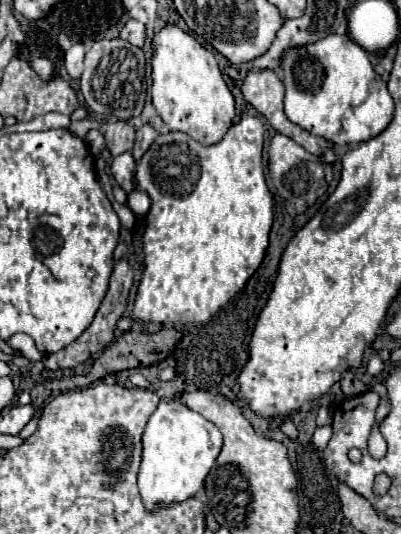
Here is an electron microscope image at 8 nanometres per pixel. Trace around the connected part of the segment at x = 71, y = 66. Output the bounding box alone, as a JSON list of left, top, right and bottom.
[64,42,86,78]

